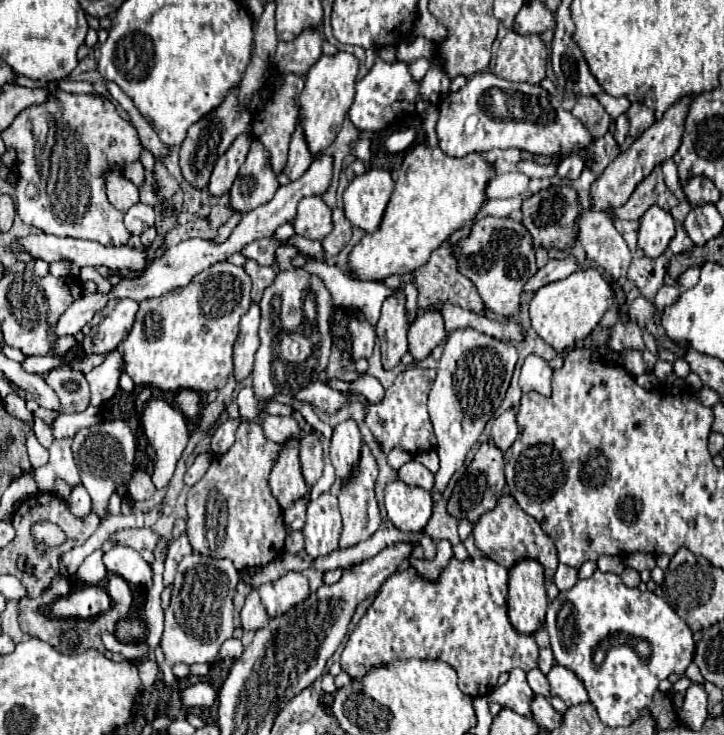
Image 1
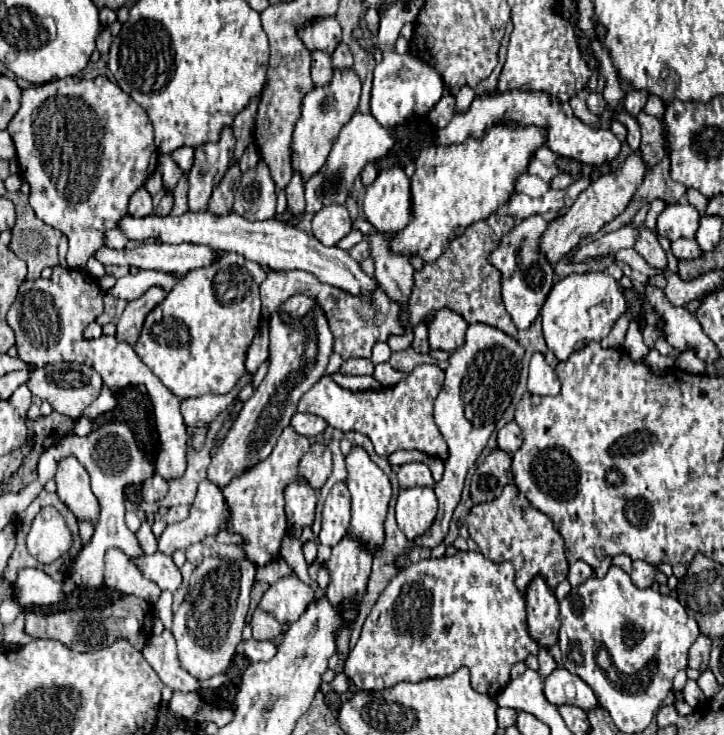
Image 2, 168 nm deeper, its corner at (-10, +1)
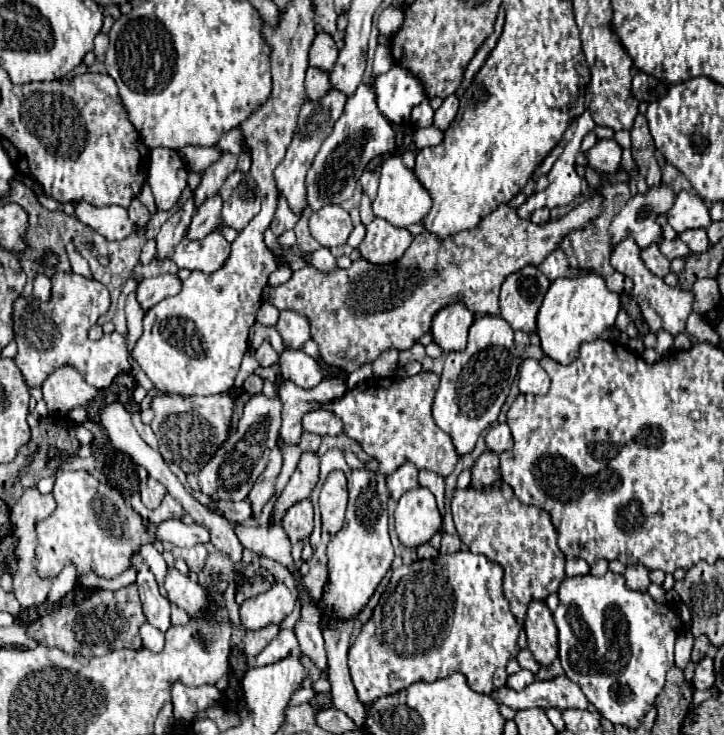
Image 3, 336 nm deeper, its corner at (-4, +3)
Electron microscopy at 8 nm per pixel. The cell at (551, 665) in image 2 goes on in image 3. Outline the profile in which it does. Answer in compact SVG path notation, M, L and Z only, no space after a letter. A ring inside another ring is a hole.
M520 649L520 653L516 655L516 661L518 661L518 665L520 665L522 669L528 669L528 671L532 671L532 673L536 673L536 671L540 669L540 665L534 661L530 649Z

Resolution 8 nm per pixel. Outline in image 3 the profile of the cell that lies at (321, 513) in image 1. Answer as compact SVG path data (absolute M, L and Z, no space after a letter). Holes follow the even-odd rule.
M332 471L320 491L320 511L322 511L322 531L334 535L344 523L344 511L348 501L346 475L342 471Z

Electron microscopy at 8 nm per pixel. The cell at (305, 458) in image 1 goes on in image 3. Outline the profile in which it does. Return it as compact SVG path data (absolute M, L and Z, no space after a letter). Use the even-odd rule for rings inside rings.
M302 453L298 469L294 471L294 475L290 477L290 483L284 487L284 491L278 495L278 499L274 503L270 523L280 521L294 503L310 497L310 493L318 481L318 467L320 467L320 459L316 453Z

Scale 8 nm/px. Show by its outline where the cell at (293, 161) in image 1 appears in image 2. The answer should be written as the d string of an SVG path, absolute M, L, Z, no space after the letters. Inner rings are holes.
M298 171L288 183L286 195L288 195L288 209L296 209L296 213L300 213L300 209L304 209L304 179Z

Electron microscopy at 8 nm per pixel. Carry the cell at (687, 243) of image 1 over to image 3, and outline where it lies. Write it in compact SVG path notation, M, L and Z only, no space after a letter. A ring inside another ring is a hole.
M674 239L674 241L662 241L660 245L660 251L662 251L662 255L666 257L666 259L676 259L676 257L686 257L688 255L688 247L686 247L686 243L682 243L680 239Z

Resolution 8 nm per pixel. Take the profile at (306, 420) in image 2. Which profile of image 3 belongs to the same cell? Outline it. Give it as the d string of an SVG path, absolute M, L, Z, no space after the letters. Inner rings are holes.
M326 409L312 411L310 415L306 415L302 425L304 425L304 431L316 433L316 435L340 435L344 427L342 421L332 411L326 411Z

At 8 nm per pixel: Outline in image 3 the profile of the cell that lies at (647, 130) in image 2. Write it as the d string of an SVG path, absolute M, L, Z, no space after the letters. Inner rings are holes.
M638 115L630 135L632 135L632 157L640 169L640 175L644 175L648 187L654 187L654 183L660 183L660 167L654 157L656 147L644 115Z

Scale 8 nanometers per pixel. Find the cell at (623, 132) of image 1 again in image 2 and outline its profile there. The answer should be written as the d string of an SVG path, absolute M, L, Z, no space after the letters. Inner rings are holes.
M632 91L626 95L626 103L624 103L624 109L628 111L628 115L632 117L638 117L638 113L644 109L646 105L646 99L648 99L648 93L644 91Z

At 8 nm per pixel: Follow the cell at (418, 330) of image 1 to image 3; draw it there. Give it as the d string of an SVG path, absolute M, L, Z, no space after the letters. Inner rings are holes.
M452 303L434 315L432 337L444 353L462 351L466 347L468 329L474 323L474 313L464 303Z

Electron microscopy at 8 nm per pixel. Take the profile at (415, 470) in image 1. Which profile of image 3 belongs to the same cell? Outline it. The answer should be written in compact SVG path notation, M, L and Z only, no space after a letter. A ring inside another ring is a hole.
M404 463L396 473L386 477L388 493L394 501L398 501L406 491L418 487L418 469L412 463Z

